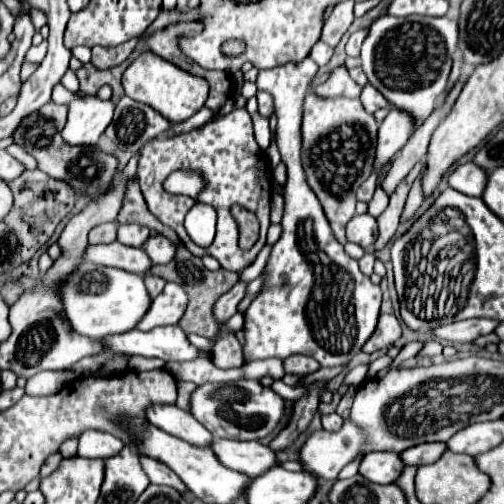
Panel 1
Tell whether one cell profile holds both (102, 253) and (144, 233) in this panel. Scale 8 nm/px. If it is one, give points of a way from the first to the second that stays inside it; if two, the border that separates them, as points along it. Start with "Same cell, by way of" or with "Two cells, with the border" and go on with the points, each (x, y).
Two cells, with the border (117, 239), (119, 242), (121, 242), (121, 244), (126, 244), (127, 246), (143, 247)

